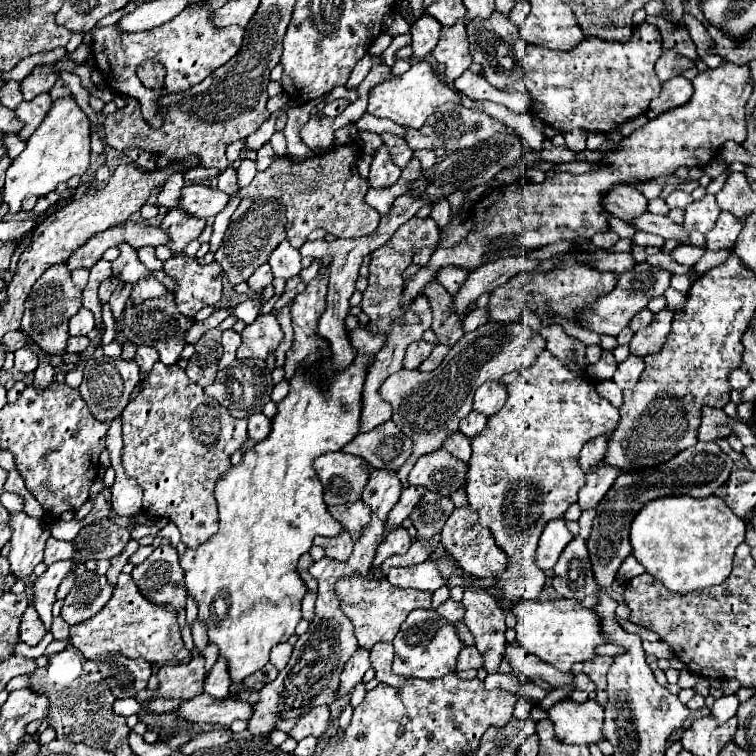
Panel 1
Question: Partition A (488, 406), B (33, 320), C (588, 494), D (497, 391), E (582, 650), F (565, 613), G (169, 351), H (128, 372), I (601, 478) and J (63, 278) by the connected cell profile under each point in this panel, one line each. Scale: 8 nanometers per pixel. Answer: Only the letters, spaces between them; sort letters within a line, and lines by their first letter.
A D
B J
C I
E F
G
H

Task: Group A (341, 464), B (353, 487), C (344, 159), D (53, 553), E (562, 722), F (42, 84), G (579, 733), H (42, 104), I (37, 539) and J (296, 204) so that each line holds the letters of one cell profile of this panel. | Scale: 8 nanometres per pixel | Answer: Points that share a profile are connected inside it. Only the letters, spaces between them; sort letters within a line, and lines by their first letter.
A B
C J
D
E G
F
H
I

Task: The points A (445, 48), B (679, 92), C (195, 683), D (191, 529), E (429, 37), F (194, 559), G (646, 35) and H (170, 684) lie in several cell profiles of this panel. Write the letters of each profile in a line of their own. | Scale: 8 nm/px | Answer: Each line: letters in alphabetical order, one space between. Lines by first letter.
A
B
C H
D
E
F
G

